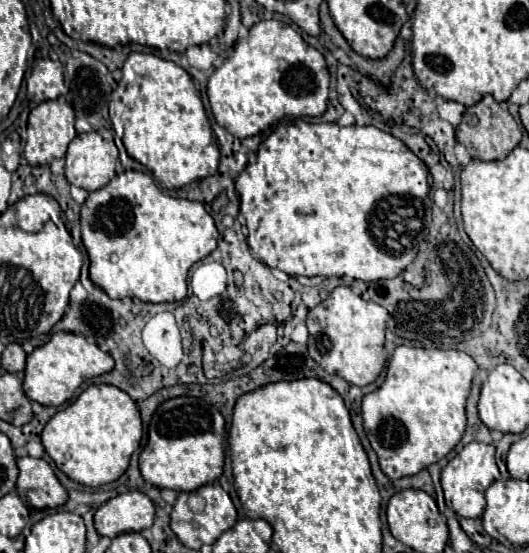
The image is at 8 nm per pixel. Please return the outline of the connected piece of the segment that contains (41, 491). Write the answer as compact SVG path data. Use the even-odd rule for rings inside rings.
M23 456L17 460L19 478L17 478L17 494L21 500L37 510L43 508L59 508L67 502L69 494L59 484L51 466L41 458Z

